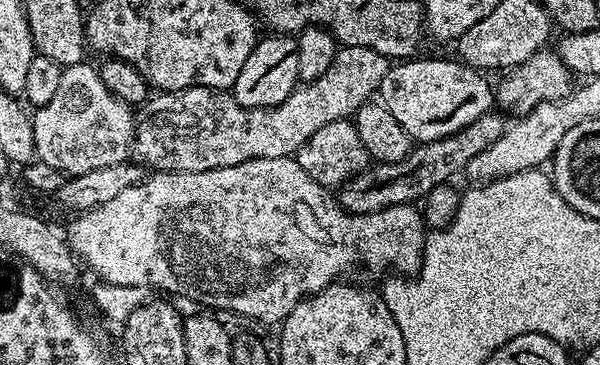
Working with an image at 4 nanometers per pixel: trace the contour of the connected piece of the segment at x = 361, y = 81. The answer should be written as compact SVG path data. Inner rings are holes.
M361 46L340 47L329 70L325 70L321 78L314 80L310 87L296 87L295 91L289 94L289 98L285 98L283 105L288 114L290 140L305 142L313 138L313 134L317 134L321 126L354 117L358 109L378 93L388 67L388 57L377 54L377 50L369 50ZM307 88L311 88L311 92Z

